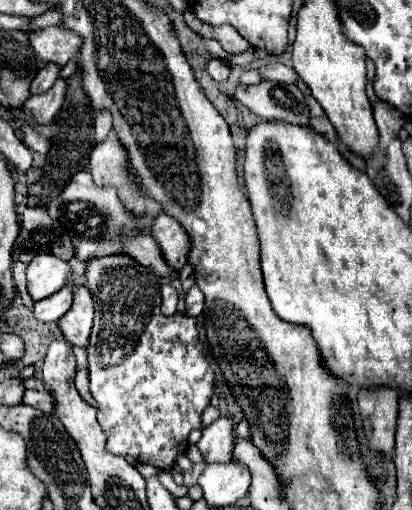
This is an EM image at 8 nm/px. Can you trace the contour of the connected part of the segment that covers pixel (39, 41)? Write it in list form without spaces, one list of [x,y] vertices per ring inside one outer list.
[[[50,26],[44,30],[38,30],[30,36],[30,44],[34,52],[44,58],[46,62],[56,62],[64,66],[70,58],[74,58],[80,50],[82,36],[76,32],[70,32],[64,26]]]

